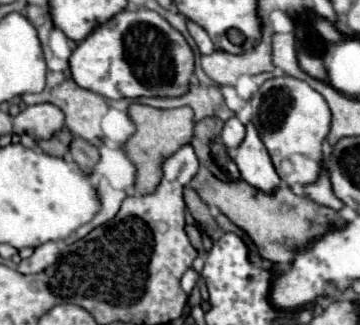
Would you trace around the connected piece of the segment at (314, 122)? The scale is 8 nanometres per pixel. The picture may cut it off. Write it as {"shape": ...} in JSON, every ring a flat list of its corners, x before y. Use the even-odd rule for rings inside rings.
{"shape":[[283,76,267,80,251,98,253,124,265,144,277,174,289,184,313,184,323,170,323,142,331,130,331,110,325,98,303,80],[283,162,289,162,285,168]]}

